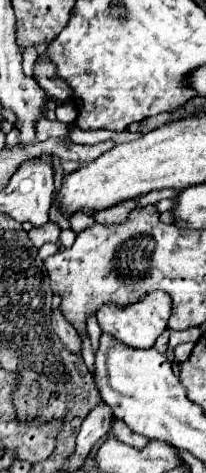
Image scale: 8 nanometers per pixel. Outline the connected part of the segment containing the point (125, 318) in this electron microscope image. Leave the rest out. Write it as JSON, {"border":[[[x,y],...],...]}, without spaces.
{"border":[[[154,291],[146,295],[142,301],[128,305],[128,307],[102,307],[96,317],[104,333],[112,335],[120,343],[134,347],[134,349],[152,349],[156,339],[164,333],[168,327],[168,319],[172,315],[172,299],[164,291]]]}

